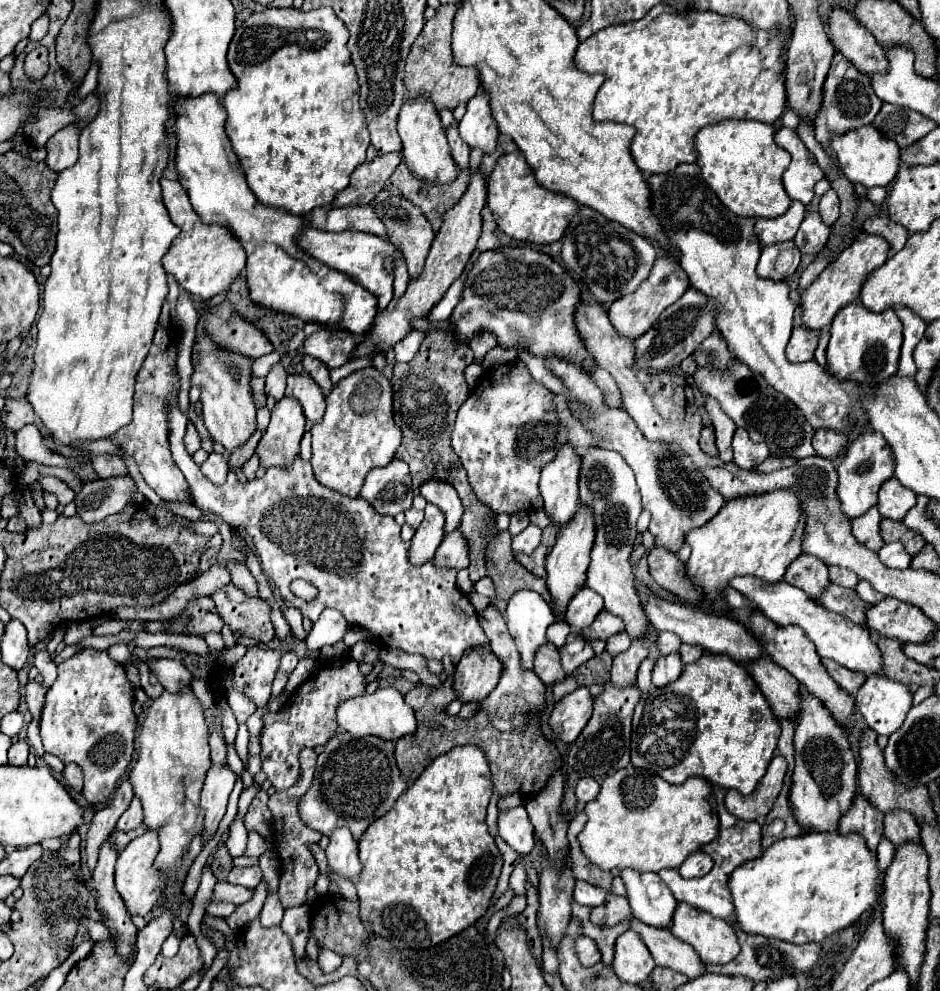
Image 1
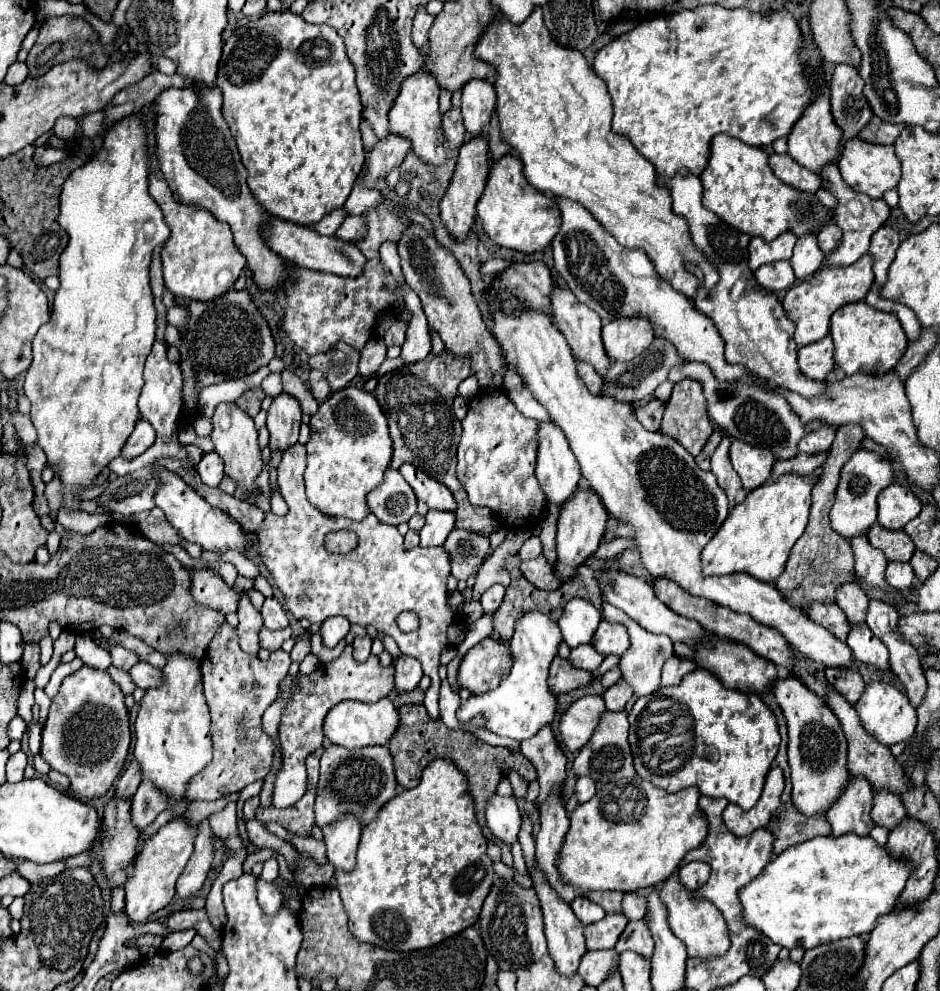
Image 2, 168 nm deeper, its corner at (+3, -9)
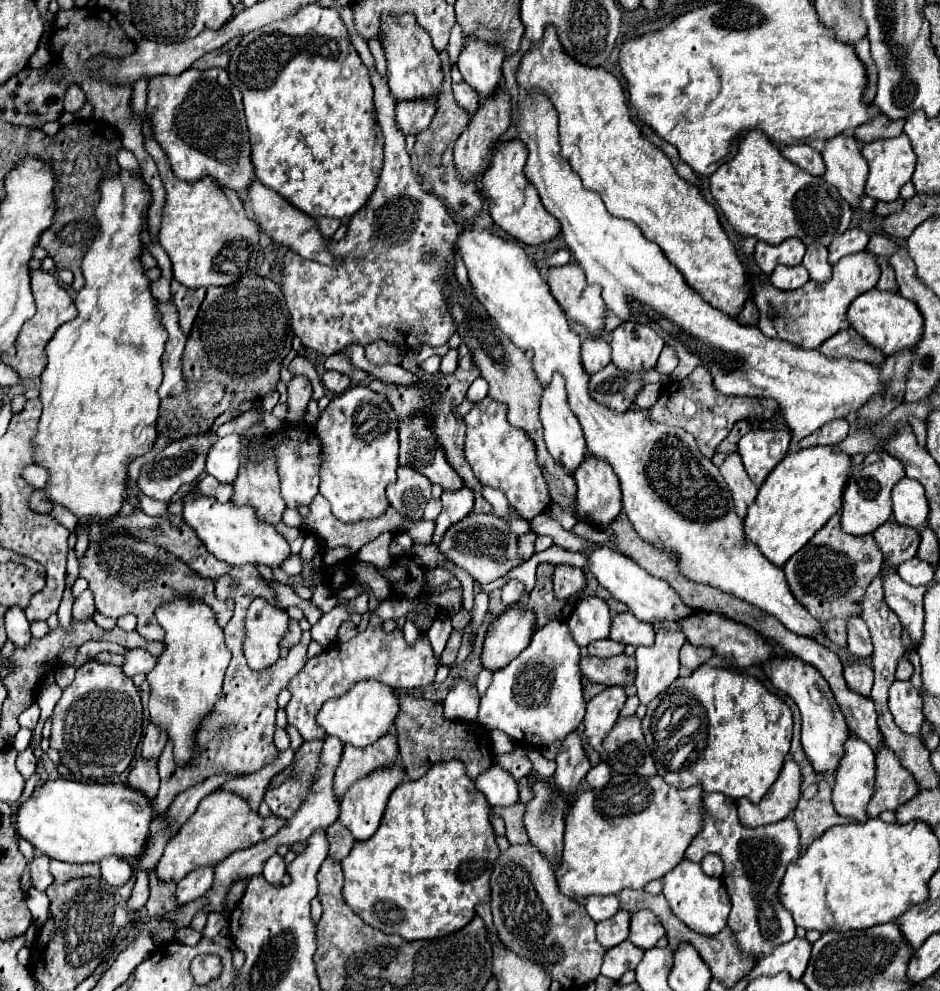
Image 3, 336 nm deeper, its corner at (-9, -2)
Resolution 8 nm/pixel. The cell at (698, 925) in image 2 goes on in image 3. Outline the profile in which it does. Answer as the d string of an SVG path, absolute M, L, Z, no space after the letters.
M684 858L674 870L670 870L662 878L662 884L664 884L662 894L666 896L672 912L686 926L690 926L694 932L704 934L704 936L714 936L726 926L728 914L730 914L730 896L726 894L726 888L722 886L722 880L706 876L702 872L700 864L690 862L690 860Z

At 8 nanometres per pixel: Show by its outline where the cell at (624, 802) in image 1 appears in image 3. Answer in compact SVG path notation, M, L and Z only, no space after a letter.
M614 774L604 788L578 794L566 816L562 862L556 868L558 890L572 900L620 894L624 888L642 890L650 880L662 878L664 874L674 870L684 858L686 846L690 846L694 834L698 834L698 830L702 828L702 792L704 790L700 786L688 790L674 788L660 776L630 778Z

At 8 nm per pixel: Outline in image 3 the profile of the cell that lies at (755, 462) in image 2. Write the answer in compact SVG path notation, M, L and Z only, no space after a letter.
M750 430L740 438L738 454L744 462L744 468L750 480L756 486L762 486L772 468L786 456L790 434L786 430Z

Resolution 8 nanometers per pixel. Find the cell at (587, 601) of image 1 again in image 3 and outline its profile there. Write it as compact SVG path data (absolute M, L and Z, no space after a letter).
M582 598L568 620L568 628L578 646L588 646L590 642L608 638L610 622L612 618L606 602L600 598Z

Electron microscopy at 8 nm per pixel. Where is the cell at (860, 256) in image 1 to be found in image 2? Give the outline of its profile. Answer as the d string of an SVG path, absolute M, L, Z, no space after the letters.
M862 255L854 265L850 267L838 267L838 269L822 269L814 273L810 279L790 287L786 291L786 297L782 301L786 315L796 323L794 341L798 347L804 347L808 343L814 343L818 339L824 339L830 329L830 317L834 311L838 311L842 305L864 301L870 285L874 283L874 257Z

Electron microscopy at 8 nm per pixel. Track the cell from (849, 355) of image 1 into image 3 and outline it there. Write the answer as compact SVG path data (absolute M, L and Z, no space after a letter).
M872 288L868 292L864 292L862 296L858 296L850 308L848 308L848 320L852 324L852 328L872 346L882 348L882 352L886 356L896 354L902 348L912 348L918 344L918 340L922 338L922 326L924 326L924 318L918 310L918 306L914 302L910 302L908 298L904 298L898 292L890 292L890 290L878 290Z

